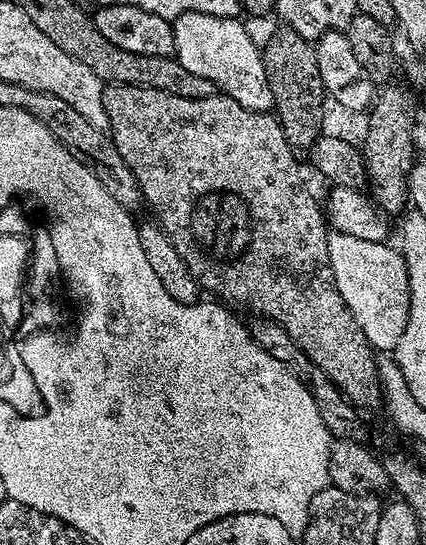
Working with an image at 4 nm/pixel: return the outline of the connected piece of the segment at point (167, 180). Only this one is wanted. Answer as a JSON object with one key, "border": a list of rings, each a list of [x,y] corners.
{"border":[[[107,84],[102,91],[104,99],[104,111],[108,111],[108,130],[110,138],[114,140],[116,151],[120,151],[120,159],[128,163],[132,175],[136,175],[138,190],[142,192],[142,200],[155,213],[157,224],[162,226],[162,230],[169,237],[171,243],[180,251],[184,263],[192,271],[192,275],[198,280],[199,286],[210,293],[215,293],[218,297],[223,297],[226,301],[231,301],[234,305],[243,305],[246,309],[251,309],[251,314],[259,317],[272,319],[292,339],[301,347],[308,359],[336,383],[336,387],[342,396],[355,407],[362,405],[374,405],[383,400],[382,382],[378,379],[378,362],[376,351],[368,343],[364,331],[360,331],[360,323],[352,319],[352,311],[348,311],[348,303],[340,295],[336,287],[336,279],[332,275],[330,266],[330,256],[328,255],[328,221],[324,216],[324,209],[321,204],[314,202],[312,194],[306,190],[306,185],[302,182],[302,173],[298,170],[296,150],[285,138],[281,123],[273,112],[257,113],[248,111],[248,107],[240,107],[236,99],[225,95],[215,95],[208,99],[184,99],[180,95],[168,95],[168,91],[156,91],[152,87],[140,87],[139,85],[115,85]]]}

